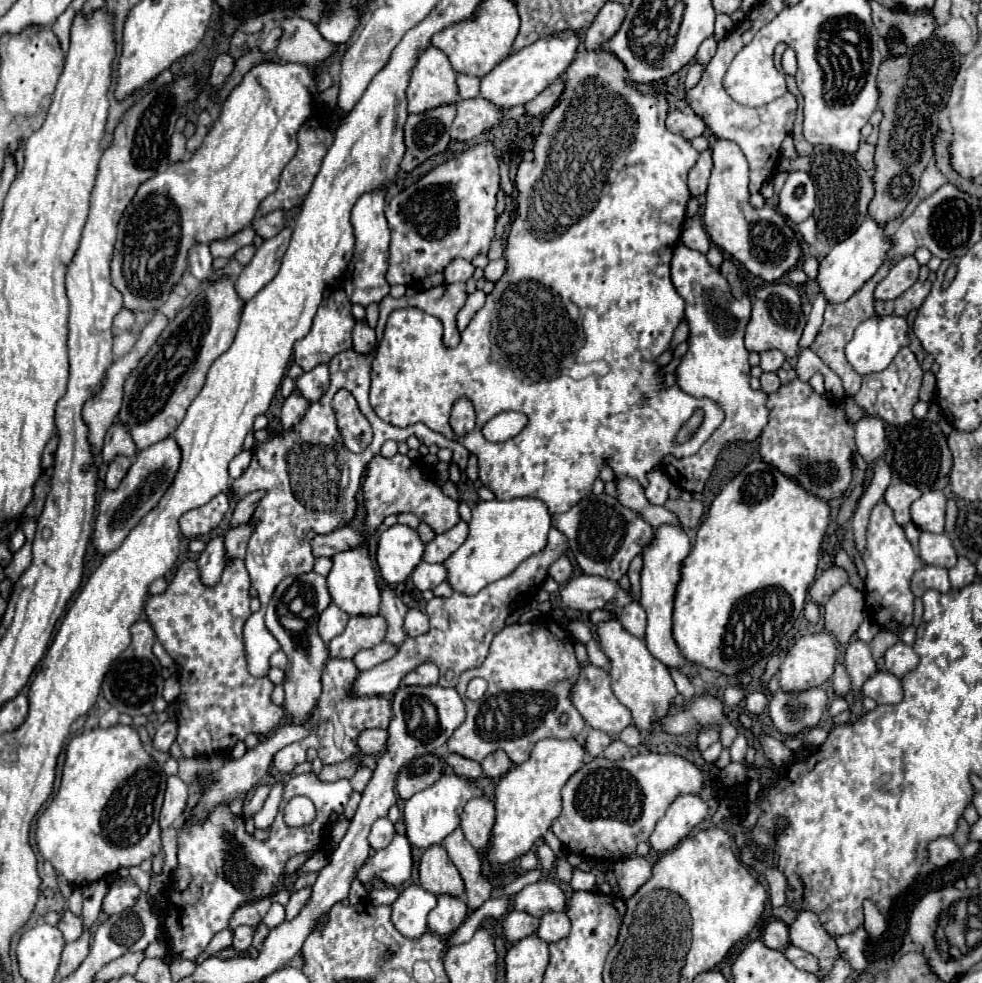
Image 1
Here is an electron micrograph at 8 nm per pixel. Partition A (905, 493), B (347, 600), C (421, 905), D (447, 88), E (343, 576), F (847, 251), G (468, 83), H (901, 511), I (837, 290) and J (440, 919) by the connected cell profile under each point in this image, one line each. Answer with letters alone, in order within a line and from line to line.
A H
B E
C
D
F I
G
J

